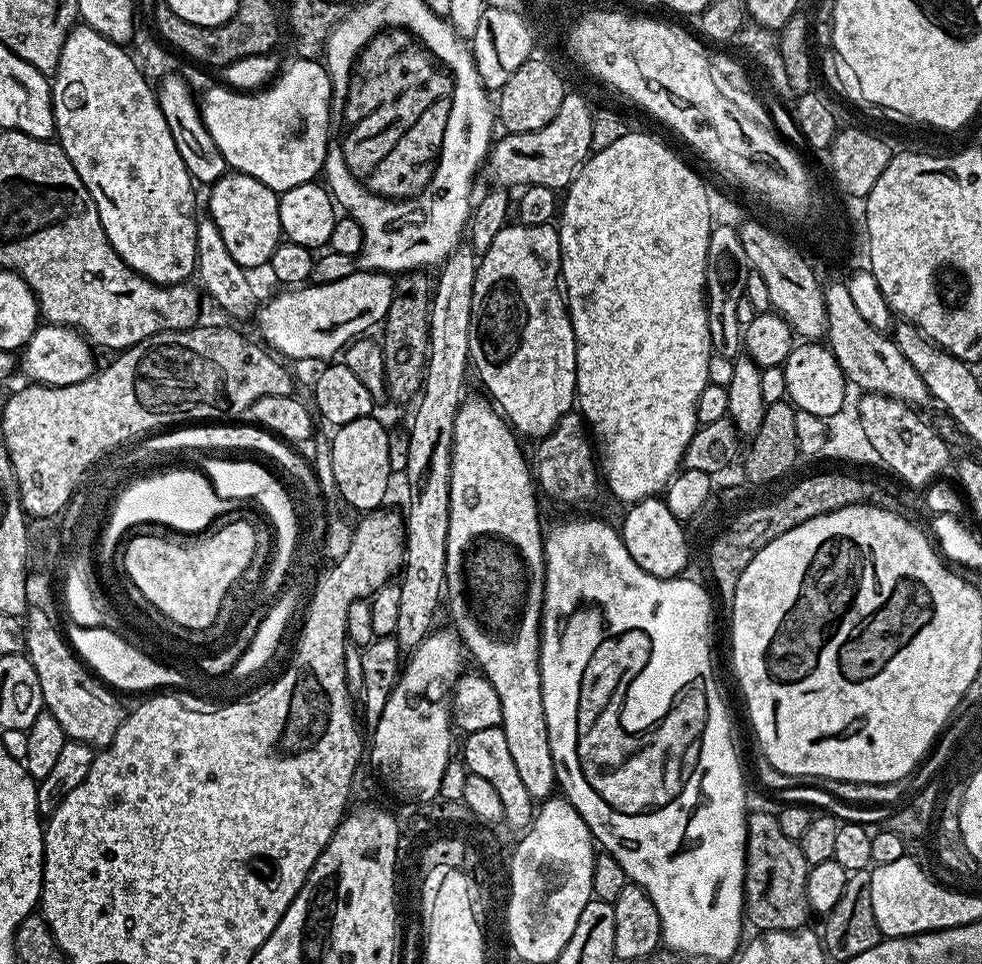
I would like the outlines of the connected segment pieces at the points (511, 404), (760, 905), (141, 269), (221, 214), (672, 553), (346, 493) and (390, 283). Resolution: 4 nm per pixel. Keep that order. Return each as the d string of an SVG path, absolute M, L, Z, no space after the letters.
M509 223L498 230L490 250L482 253L476 265L468 359L489 392L485 393L521 437L550 434L577 403L576 339L561 284L560 234L552 224Z
M749 811L748 841L744 847L744 914L749 925L760 932L794 932L809 922L806 898L809 865L797 841L782 834L770 811Z
M73 27L50 80L54 136L66 158L74 162L74 170L78 170L78 178L82 178L90 198L94 198L98 218L102 218L102 230L106 230L106 238L122 262L155 284L182 284L191 281L197 271L198 188L190 170L186 170L186 162L182 162L182 154L178 154L170 126L166 126L166 117L156 99L156 88L148 85L149 77L142 68L140 73L128 50L106 39L98 30Z
M235 170L225 172L224 177L211 184L207 192L207 215L212 218L219 233L222 234L232 259L245 270L260 268L263 264L265 267L271 261L274 250L282 243L278 193L254 177Z
M654 496L638 501L625 512L628 513L624 516L624 525L619 525L618 531L626 550L630 550L630 558L634 558L646 574L667 580L679 577L683 573L680 571L688 564L688 540L684 537L682 521L670 514L663 499Z
M375 415L363 416L354 422L346 422L339 425L335 429L336 433L331 433L330 439L332 442L333 454L333 470L334 481L337 483L338 490L341 492L342 498L345 500L347 507L354 510L357 508L357 513L367 514L375 512L381 507L380 504L388 496L388 479L394 476L392 467L390 466L390 446L388 445L389 429L384 428L384 424L380 420L376 420Z
M357 270L338 282L280 290L269 304L259 305L254 324L260 327L259 339L272 352L280 352L288 360L328 362L385 319L394 294L395 283L389 273Z

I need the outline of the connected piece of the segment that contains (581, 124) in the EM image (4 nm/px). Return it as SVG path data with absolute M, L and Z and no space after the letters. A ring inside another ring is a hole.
M565 93L562 106L542 129L534 132L508 132L493 143L482 169L482 178L484 176L490 182L489 185L503 188L540 185L557 192L567 189L579 167L591 155L593 113L582 95Z

